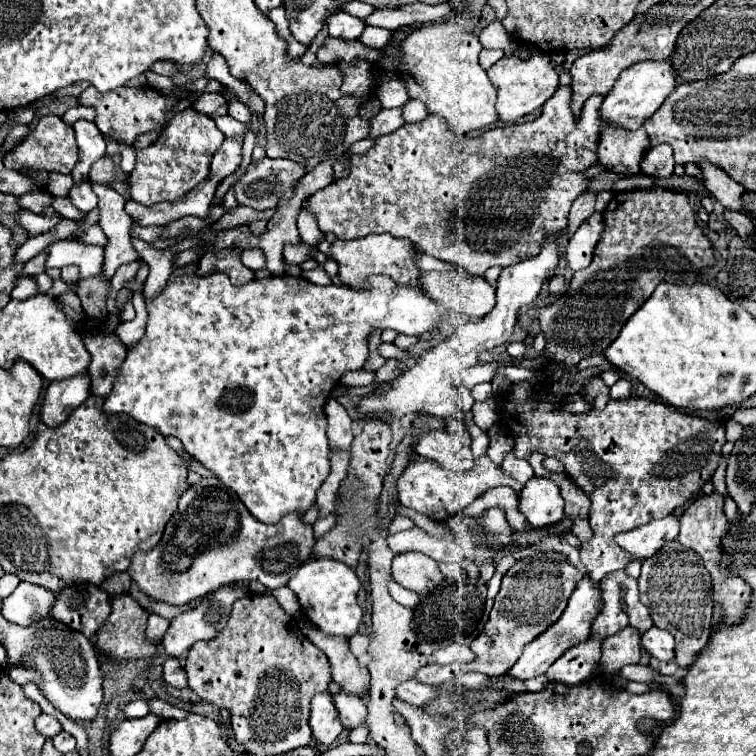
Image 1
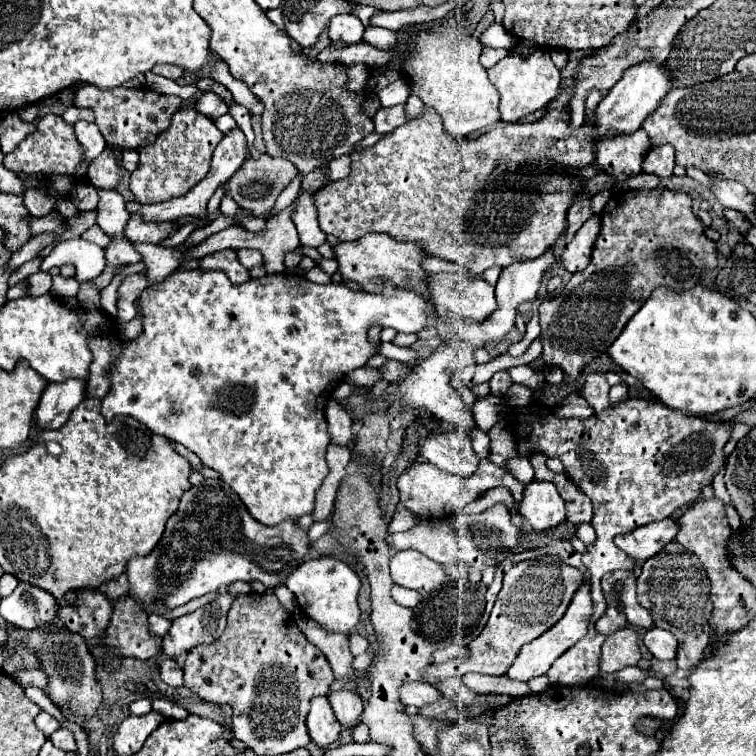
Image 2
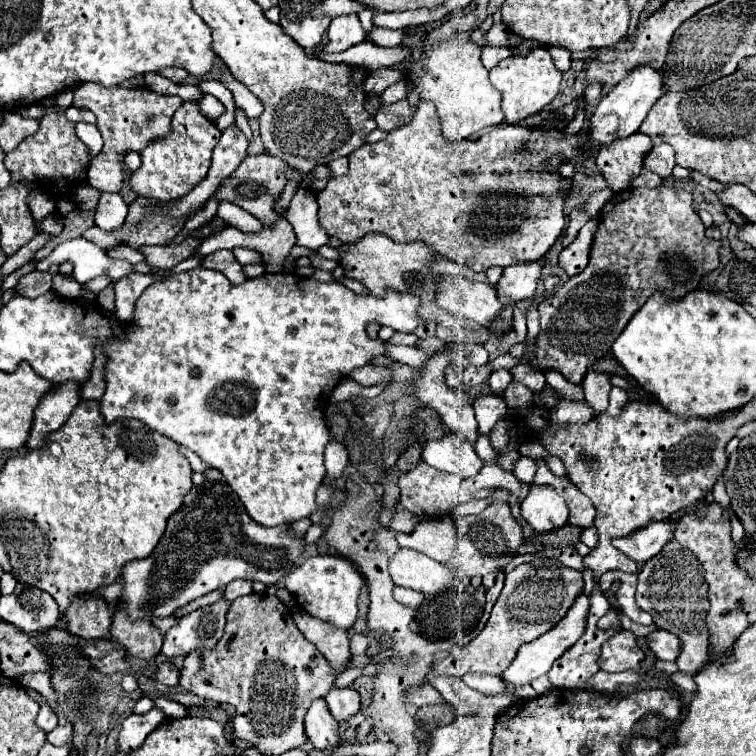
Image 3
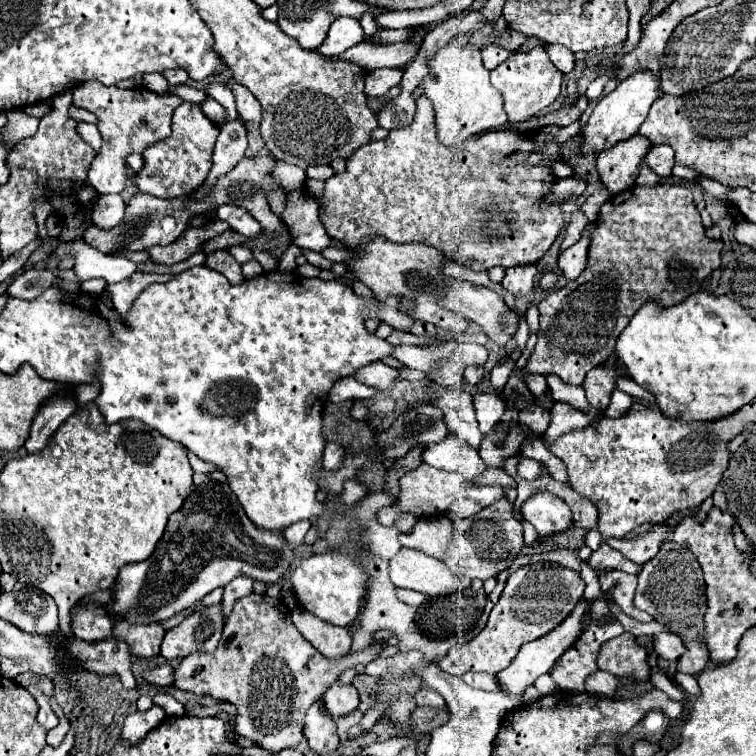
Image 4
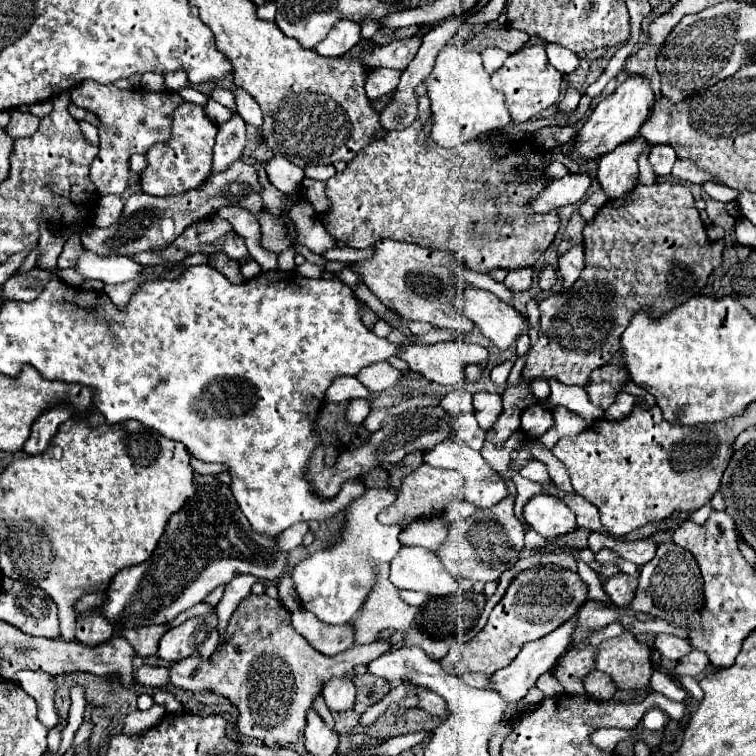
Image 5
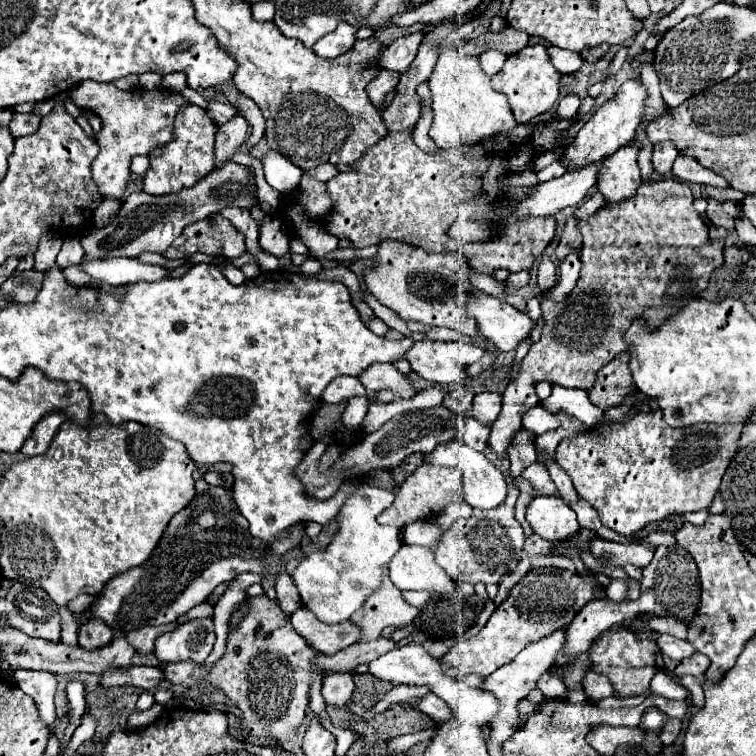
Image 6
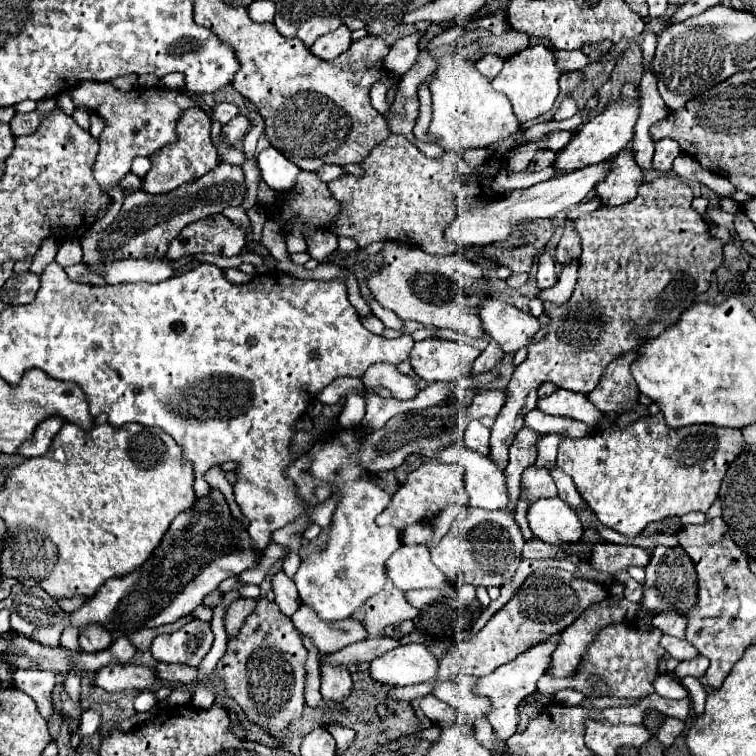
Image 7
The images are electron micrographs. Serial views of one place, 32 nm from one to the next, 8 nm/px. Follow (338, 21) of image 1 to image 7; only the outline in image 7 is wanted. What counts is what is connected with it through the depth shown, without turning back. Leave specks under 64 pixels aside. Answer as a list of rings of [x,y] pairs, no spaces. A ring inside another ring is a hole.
[[[342,24],[334,32],[320,36],[320,40],[316,40],[316,44],[310,50],[324,60],[332,60],[332,58],[340,56],[342,52],[346,52],[350,48],[350,44],[352,44],[352,30],[346,24]]]

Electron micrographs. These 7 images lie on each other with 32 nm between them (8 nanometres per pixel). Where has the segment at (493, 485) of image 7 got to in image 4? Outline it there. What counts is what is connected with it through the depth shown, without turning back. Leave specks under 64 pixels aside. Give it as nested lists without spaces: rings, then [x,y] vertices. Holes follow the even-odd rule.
[[[448,434],[444,440],[436,444],[428,444],[424,448],[422,460],[438,470],[460,472],[466,480],[474,480],[486,468],[478,452],[456,434]],[[482,486],[482,488],[470,488],[468,496],[476,502],[480,502],[482,506],[490,506],[496,498],[500,498],[504,494],[504,490],[500,486]]]

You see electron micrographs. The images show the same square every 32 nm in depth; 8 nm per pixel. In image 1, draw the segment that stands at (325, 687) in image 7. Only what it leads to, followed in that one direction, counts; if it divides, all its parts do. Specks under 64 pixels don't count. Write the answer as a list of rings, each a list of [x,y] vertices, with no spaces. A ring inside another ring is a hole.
[[[338,692],[338,694],[334,694],[334,702],[336,702],[336,710],[340,712],[340,720],[342,720],[344,728],[354,730],[360,726],[368,726],[366,724],[368,710],[364,706],[364,700],[360,700],[356,696],[348,696],[346,692]]]

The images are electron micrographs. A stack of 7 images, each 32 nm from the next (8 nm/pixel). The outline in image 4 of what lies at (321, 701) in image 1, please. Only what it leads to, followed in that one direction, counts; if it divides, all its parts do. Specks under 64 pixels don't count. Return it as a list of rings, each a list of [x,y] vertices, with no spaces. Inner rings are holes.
[[[316,700],[308,712],[304,722],[304,736],[312,750],[320,754],[330,754],[338,748],[340,738],[336,734],[336,722],[324,712],[326,706],[322,700]]]

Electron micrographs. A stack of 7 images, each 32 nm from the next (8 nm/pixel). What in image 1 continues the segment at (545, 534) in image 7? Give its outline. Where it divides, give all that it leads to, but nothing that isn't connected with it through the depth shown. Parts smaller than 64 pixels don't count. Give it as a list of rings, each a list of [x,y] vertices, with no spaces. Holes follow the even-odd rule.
[[[532,476],[520,492],[520,512],[534,528],[554,524],[564,516],[564,500],[560,488],[542,476]]]

